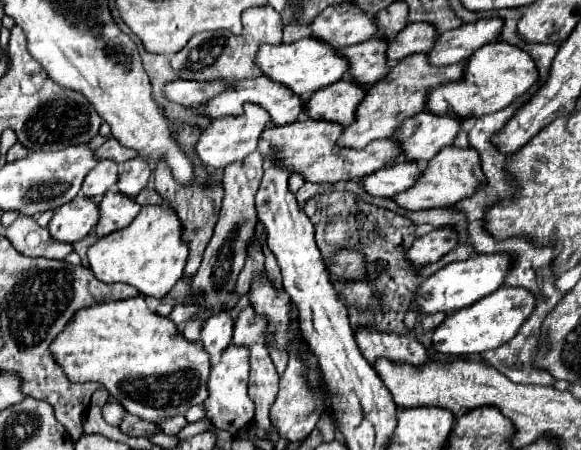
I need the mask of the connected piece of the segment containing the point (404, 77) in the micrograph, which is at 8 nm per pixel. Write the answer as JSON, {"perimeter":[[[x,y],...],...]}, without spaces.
{"perimeter":[[[414,53],[410,57],[404,57],[390,69],[390,73],[384,79],[376,81],[368,89],[364,101],[358,105],[356,123],[352,123],[348,129],[344,129],[344,135],[340,137],[340,145],[352,147],[352,149],[364,149],[370,141],[390,137],[392,133],[396,133],[396,129],[400,129],[400,125],[408,117],[414,117],[422,111],[426,111],[430,89],[434,89],[442,83],[460,81],[464,77],[464,67],[466,67],[466,61],[460,61],[460,63],[448,65],[448,67],[436,67],[430,63],[428,53]]]}

